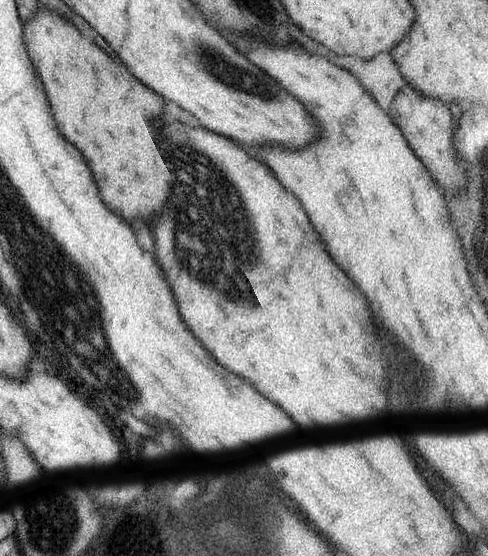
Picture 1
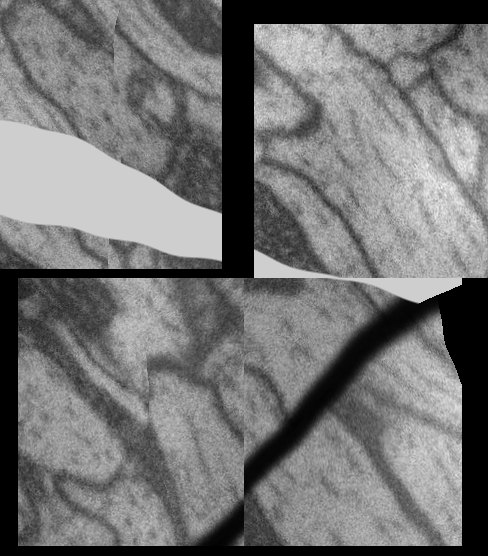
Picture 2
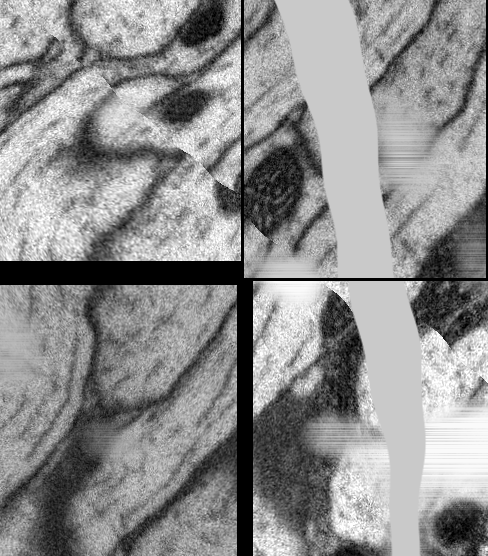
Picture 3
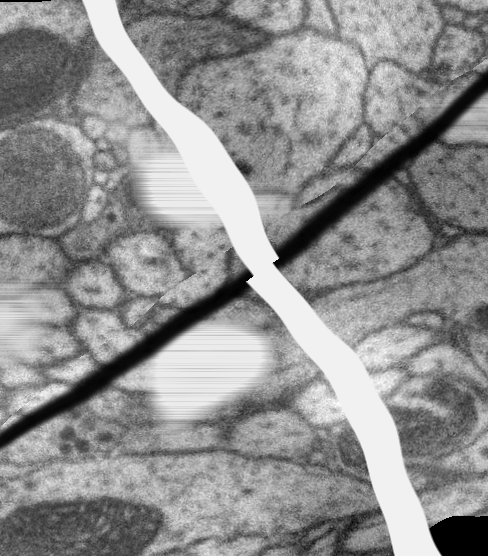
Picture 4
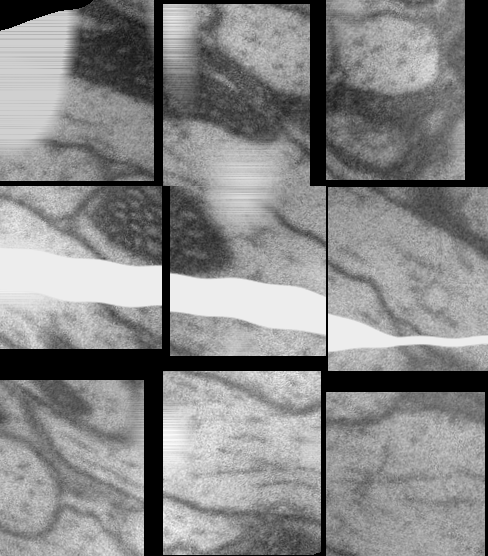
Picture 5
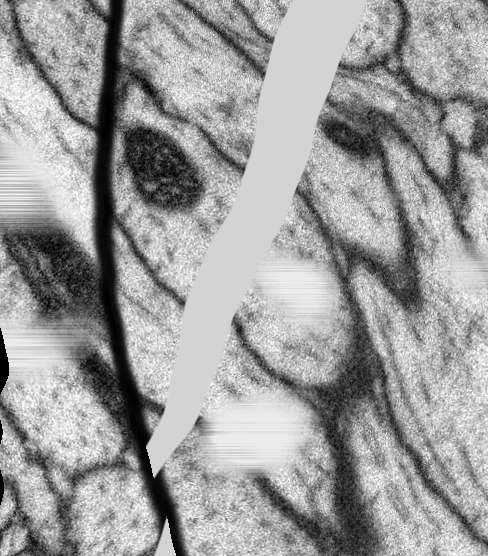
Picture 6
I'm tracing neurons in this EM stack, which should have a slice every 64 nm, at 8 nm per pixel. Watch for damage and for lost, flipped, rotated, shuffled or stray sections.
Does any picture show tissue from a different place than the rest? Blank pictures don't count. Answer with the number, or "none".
4

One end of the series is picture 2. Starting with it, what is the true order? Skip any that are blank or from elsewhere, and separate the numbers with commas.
2, 1, 5, 3, 6

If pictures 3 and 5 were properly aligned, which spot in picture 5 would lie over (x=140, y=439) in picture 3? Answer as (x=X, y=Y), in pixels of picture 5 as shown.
(x=414, y=299)

